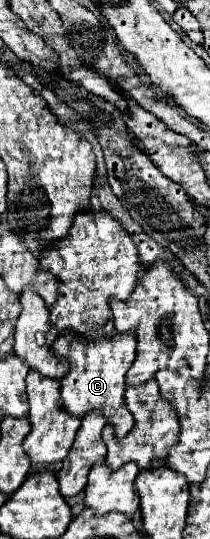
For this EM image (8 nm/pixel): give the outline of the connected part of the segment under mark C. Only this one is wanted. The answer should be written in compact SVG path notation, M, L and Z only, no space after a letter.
M131 333L113 335L107 341L79 341L79 337L59 335L51 345L53 355L69 363L69 373L61 381L61 403L71 417L85 417L89 411L101 411L115 429L115 439L123 439L133 429L133 417L125 407L125 373L135 359L135 337Z

